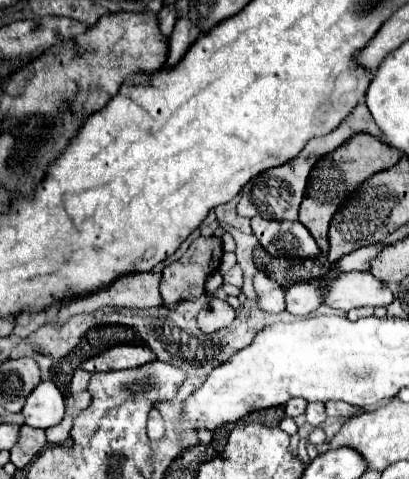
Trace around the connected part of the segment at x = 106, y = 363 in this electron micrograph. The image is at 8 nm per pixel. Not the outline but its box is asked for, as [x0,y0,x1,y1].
[81,345,157,373]

